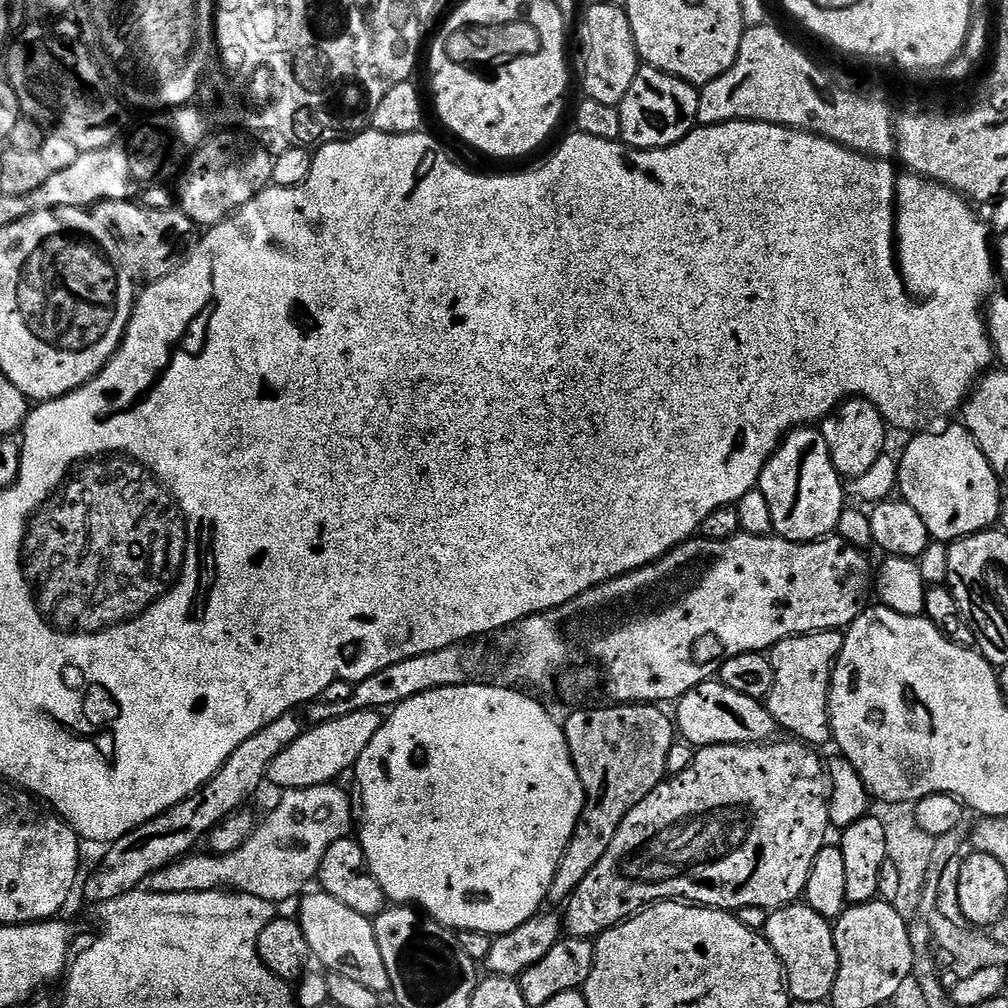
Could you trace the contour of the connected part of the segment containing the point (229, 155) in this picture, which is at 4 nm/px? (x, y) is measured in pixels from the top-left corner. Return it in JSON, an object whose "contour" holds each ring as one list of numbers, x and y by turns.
{"contour":[[232,130,221,131,221,136,215,136,215,134,209,135,205,139,204,143,192,153,190,159,187,161,186,167,183,169,184,177,180,180,180,194,178,190,178,208,191,218,193,224,197,226,211,226,222,222,227,216,231,216,233,212,237,212,242,206,246,206,246,202,250,202,250,198,254,198,259,192,263,192,265,188,269,187,273,183,272,180,272,164,274,164,274,158,267,152,266,149,260,145,255,139,247,140,247,135,237,134]]}

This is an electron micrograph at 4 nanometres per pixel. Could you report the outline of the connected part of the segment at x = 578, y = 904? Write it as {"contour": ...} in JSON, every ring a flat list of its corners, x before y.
{"contour":[[781,738,773,739,771,742,765,742,763,744,715,744,709,748,699,749,696,753,696,757,690,762,690,766,686,766,686,770,669,775,663,780,654,790,650,790,650,794,646,794,646,798,642,798,642,802,638,802,638,806,634,806,634,810,630,810,630,814,626,814,626,818,622,818,622,826,618,826,618,830,612,836,611,840,607,841,604,853,600,856,600,861,597,859,593,863,592,869,586,873,585,876,579,877,578,883,571,889,572,897,568,900,568,909,562,912,562,923,566,929,568,936,583,936,585,938,595,938,600,933,605,932,607,928,612,928,615,924,621,924,622,921,628,919,629,916,636,915,645,906,651,906,657,902,676,902,683,898,685,901,691,902,696,906,703,906,705,908,718,908,721,910,739,910,746,906,758,906,759,908,767,908,769,910,775,910,777,908,783,908,789,904,797,903,804,895,804,887,808,884,810,878,810,870,814,866,814,858,818,858,818,854,826,846,824,840,828,836,828,830,830,831,830,823,828,818,828,799,829,799,829,777,826,771,825,761,820,761,820,756,815,747,809,746,795,738,784,738,788,740,780,740]]}

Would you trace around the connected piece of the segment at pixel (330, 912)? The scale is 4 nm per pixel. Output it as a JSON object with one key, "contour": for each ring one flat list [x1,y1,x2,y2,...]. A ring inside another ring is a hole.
{"contour":[[316,890,316,893,307,896,300,900,305,899,300,904,298,919,306,934,306,942,310,942,313,957,328,967,331,973,343,974,366,986,368,990,374,990,377,995,385,995,390,990,390,978,378,949,373,921,355,913,322,890]]}

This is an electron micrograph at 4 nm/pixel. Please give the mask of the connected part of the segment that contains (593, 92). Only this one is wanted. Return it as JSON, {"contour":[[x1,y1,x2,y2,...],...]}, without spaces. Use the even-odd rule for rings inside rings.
{"contour":[[607,2,590,5,580,24,580,84,584,87,583,95,594,102,602,102,602,106,617,107,626,98,641,67,642,61,634,42,634,30,630,30,627,7,610,6]]}

